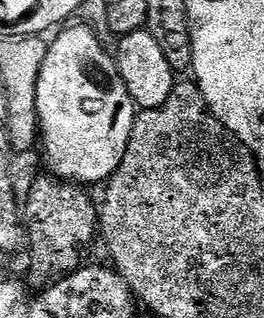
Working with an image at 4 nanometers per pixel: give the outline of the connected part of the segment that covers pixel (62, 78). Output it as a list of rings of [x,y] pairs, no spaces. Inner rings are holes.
[[[76,25],[73,27],[73,29],[68,29],[68,30],[67,29],[68,28],[65,28],[63,31],[60,31],[60,32],[65,31],[65,33],[58,34],[57,37],[54,39],[51,38],[51,41],[50,41],[50,44],[48,47],[48,55],[47,55],[46,59],[44,60],[44,63],[42,65],[42,71],[40,72],[40,75],[38,77],[38,87],[36,88],[36,113],[39,114],[39,116],[40,116],[39,136],[42,138],[42,149],[43,149],[43,145],[44,145],[44,157],[46,160],[48,160],[49,167],[52,168],[52,169],[49,169],[51,176],[58,177],[58,178],[60,178],[61,181],[73,182],[81,187],[93,187],[92,185],[98,184],[99,181],[101,181],[101,183],[107,183],[107,182],[111,181],[112,176],[114,176],[116,173],[120,172],[120,164],[122,164],[122,162],[124,162],[124,156],[126,155],[126,151],[128,150],[128,144],[130,143],[130,137],[132,135],[132,132],[134,131],[134,127],[136,126],[136,118],[138,116],[138,106],[137,106],[137,103],[134,100],[134,98],[130,95],[130,91],[126,87],[126,83],[124,82],[124,80],[122,79],[122,75],[118,71],[118,67],[116,66],[115,56],[113,56],[113,54],[110,52],[110,49],[109,49],[109,53],[108,53],[107,47],[104,46],[102,42],[100,42],[99,35],[96,34],[94,30],[87,29],[87,27],[84,25]]]

